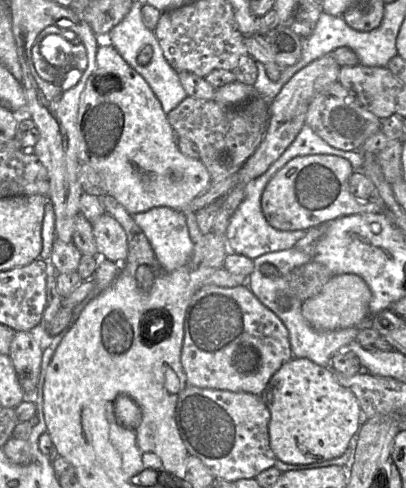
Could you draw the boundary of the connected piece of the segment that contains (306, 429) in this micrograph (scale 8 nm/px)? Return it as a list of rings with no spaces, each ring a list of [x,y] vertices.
[[[307,358],[286,362],[270,379],[260,395],[270,411],[270,447],[278,460],[287,464],[312,464],[342,456],[355,441],[361,427],[362,411],[356,396],[343,387],[332,369],[322,367]]]

